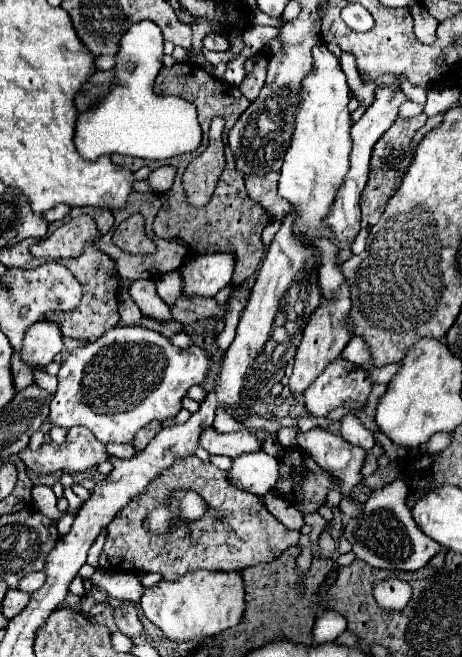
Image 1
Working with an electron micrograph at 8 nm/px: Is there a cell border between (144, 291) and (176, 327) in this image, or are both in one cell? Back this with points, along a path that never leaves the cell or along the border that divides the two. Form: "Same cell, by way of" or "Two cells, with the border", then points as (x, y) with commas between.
Two cells, with the border (144, 315), (148, 317), (148, 319), (160, 320), (161, 322), (168, 322), (173, 318)

